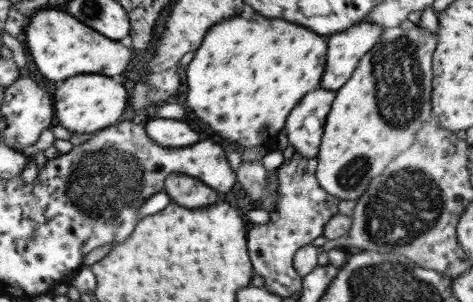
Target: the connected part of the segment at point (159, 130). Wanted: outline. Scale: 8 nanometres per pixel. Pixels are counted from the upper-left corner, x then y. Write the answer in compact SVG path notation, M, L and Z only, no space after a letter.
M158 117L146 120L144 124L147 137L164 148L180 148L200 140L199 134L182 120Z

